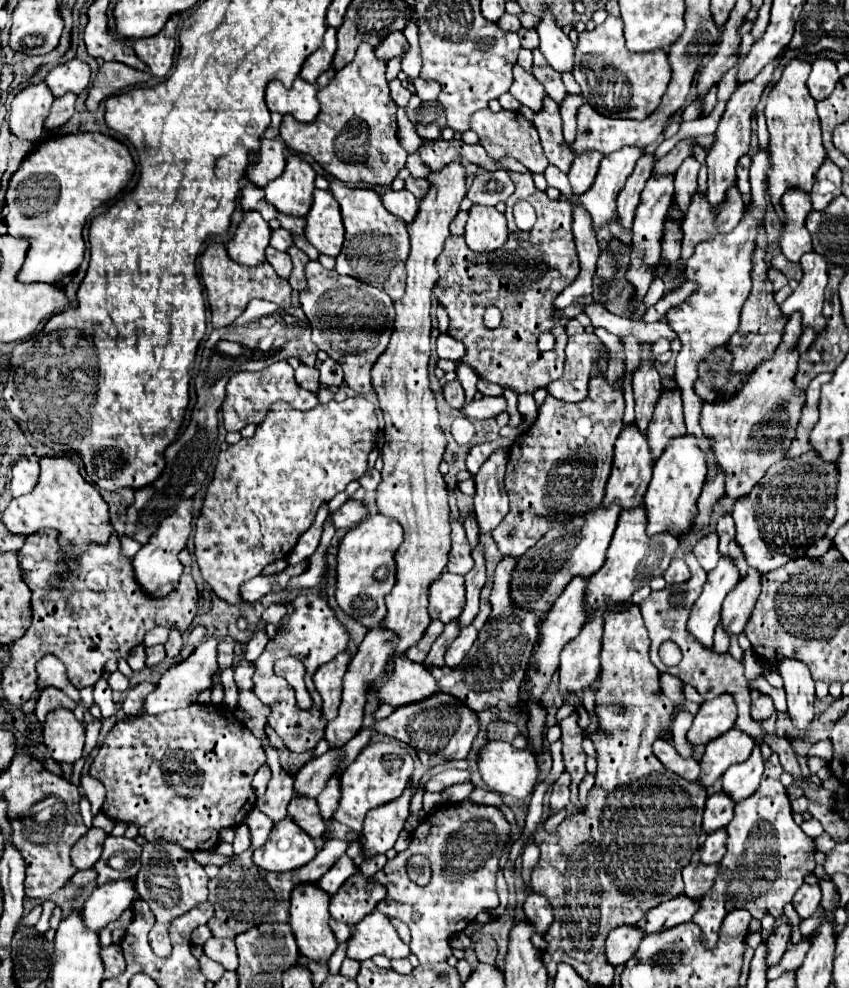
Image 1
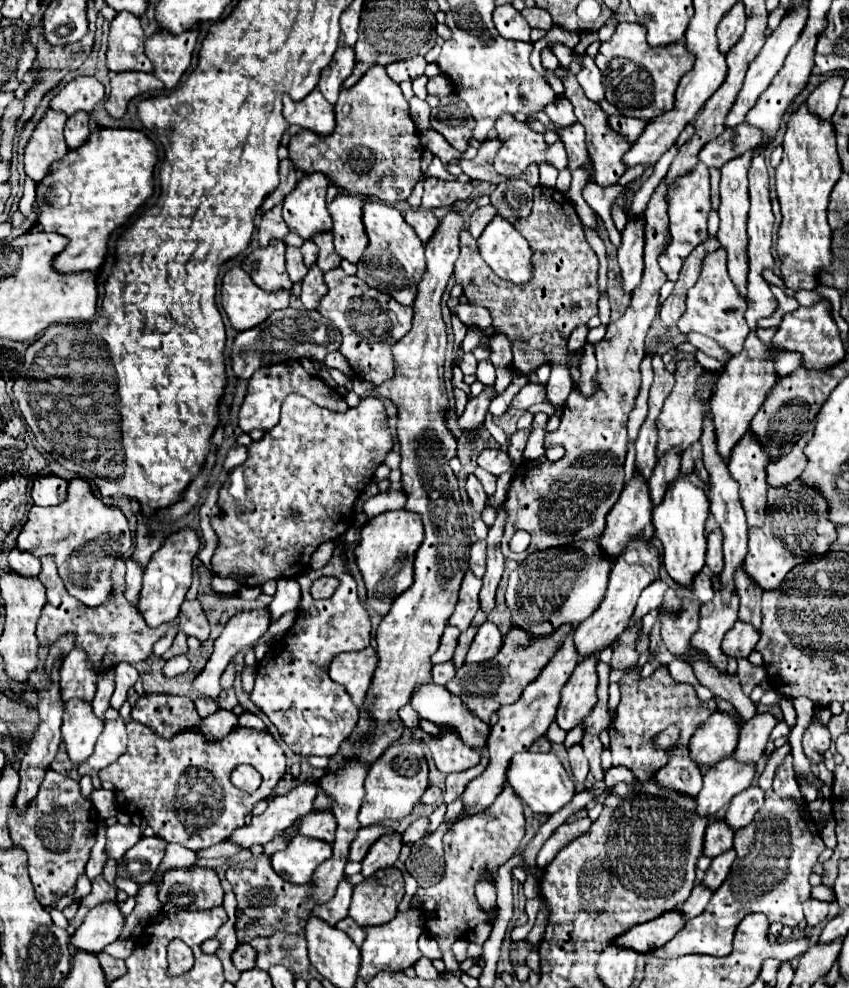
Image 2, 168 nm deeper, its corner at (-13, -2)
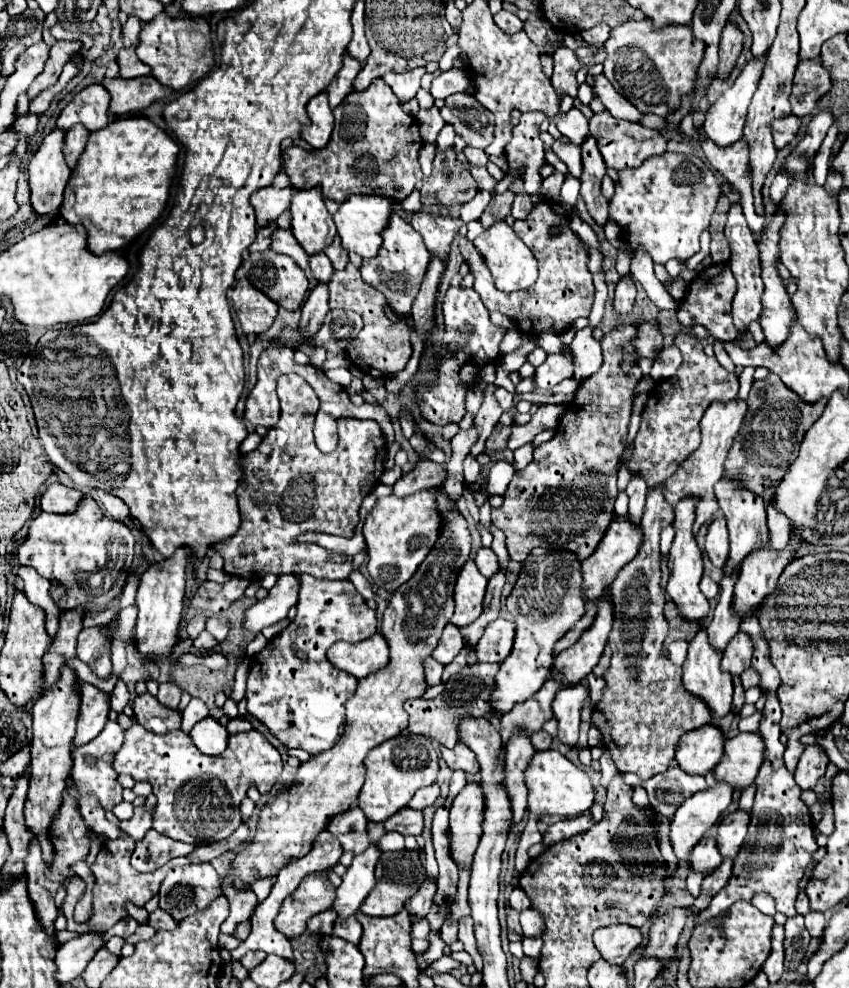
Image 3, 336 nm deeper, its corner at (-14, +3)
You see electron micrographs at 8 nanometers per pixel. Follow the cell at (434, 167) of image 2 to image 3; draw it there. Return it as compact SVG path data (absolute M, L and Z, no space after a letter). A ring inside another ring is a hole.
M448 123L439 132L436 145L441 151L445 151L448 147L453 146L455 137L454 127Z

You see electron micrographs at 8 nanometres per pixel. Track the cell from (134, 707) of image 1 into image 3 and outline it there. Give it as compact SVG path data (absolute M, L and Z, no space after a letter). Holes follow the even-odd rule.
M144 693L134 699L134 717L140 725L156 735L166 735L182 729L182 713L178 709L170 709L162 705L154 695Z

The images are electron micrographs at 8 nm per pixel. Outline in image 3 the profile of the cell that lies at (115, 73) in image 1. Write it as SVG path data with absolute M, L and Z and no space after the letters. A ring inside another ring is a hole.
M152 75L134 77L134 79L122 79L122 77L104 79L102 85L112 95L110 113L114 113L114 115L140 111L140 109L148 107L152 101L164 99L164 97L168 97L172 93L170 87L162 85Z

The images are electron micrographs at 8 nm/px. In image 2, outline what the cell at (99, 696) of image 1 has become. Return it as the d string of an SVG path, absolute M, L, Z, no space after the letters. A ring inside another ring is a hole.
M111 720L105 722L105 730L97 740L95 752L89 756L89 760L81 762L77 766L79 776L91 776L93 786L101 788L101 778L99 778L99 770L109 766L111 762L115 762L127 748L127 732L125 732L125 720Z

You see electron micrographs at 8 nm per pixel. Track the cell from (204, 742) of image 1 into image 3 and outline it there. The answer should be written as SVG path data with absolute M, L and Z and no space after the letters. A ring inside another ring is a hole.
M134 723L130 729L126 729L126 739L122 749L116 753L112 763L116 773L128 773L134 781L148 781L154 789L154 795L158 799L154 807L154 829L166 837L172 837L176 841L184 841L190 845L204 845L210 841L226 839L240 823L240 801L246 797L246 791L250 785L254 785L260 793L270 793L270 789L276 785L280 773L282 773L282 755L280 751L262 735L260 731L252 729L246 733L234 733L228 737L228 747L222 755L204 755L194 745L192 737L186 731L174 731L166 735L154 735L146 731L142 725Z

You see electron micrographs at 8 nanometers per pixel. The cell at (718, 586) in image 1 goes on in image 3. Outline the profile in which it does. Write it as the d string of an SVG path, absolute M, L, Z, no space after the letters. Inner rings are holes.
M702 625L694 639L688 643L688 657L682 665L682 683L684 687L698 695L700 699L706 699L706 703L710 705L712 713L716 715L726 715L732 707L732 693L734 693L734 687L732 687L732 675L728 671L722 671L720 667L720 659L722 659L722 651L718 651L716 647L712 647L708 643L708 633L706 633L706 625Z

